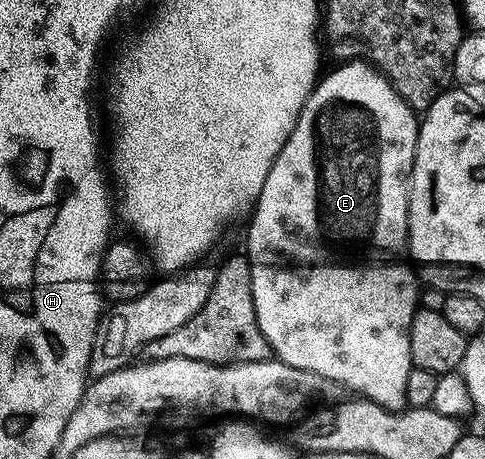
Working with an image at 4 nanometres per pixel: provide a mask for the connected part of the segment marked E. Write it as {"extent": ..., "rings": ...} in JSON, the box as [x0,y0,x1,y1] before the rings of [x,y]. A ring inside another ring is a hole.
{"extent":[247,63,419,412],"rings":[[[342,63],[330,76],[320,77],[317,87],[305,101],[299,118],[283,150],[279,150],[267,174],[267,182],[263,182],[263,190],[248,217],[250,220],[247,255],[251,266],[255,318],[259,322],[259,330],[263,330],[263,338],[267,338],[271,346],[273,356],[287,362],[287,366],[311,370],[323,378],[331,378],[346,389],[354,388],[357,391],[354,393],[360,394],[366,400],[375,401],[379,406],[390,408],[392,412],[400,412],[406,407],[407,374],[414,368],[409,327],[419,309],[419,291],[417,292],[417,280],[409,269],[410,261],[405,255],[409,243],[409,174],[413,171],[418,127],[418,113],[397,93],[392,82],[381,75],[372,64]]]}

